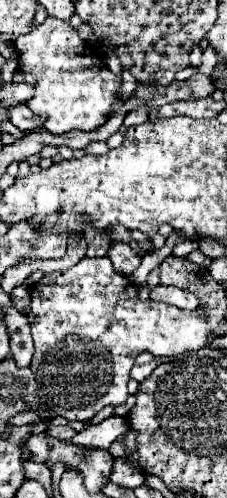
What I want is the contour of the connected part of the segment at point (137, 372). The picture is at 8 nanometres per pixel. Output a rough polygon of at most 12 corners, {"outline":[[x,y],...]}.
{"outline":[[153,358],[149,364],[131,368],[131,378],[141,382],[155,366],[169,358]]}

